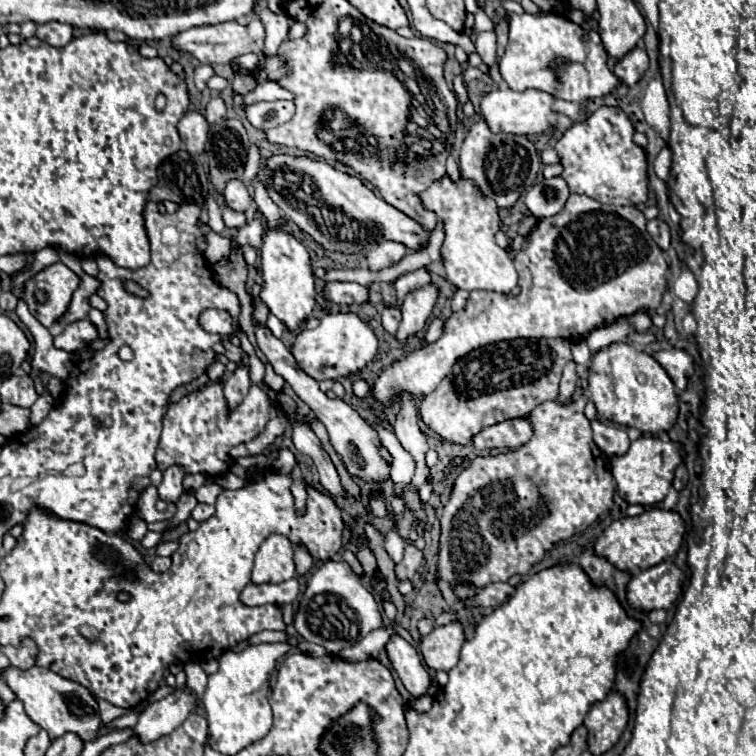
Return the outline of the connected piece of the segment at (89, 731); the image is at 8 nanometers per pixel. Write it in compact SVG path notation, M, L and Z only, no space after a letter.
M33 666L31 670L17 670L17 668L7 668L7 684L11 690L17 694L17 698L25 704L27 716L39 724L43 730L49 732L51 740L61 738L61 734L77 734L83 742L95 740L101 736L101 720L99 720L99 708L97 702L93 700L91 692L67 678L61 678L59 674L51 670L43 670L39 666Z

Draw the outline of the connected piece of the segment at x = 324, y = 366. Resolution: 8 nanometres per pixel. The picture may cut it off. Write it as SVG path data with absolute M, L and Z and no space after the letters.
M327 312L315 330L303 330L297 334L291 352L299 368L321 382L339 380L361 372L377 356L377 346L379 342L375 332L355 312Z

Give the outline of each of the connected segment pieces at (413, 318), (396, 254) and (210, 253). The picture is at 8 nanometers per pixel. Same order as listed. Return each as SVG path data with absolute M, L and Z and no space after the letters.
M427 284L423 288L407 294L405 302L401 304L403 320L397 330L397 340L401 344L405 344L413 334L417 334L425 328L425 320L429 318L431 310L435 306L435 300L437 300L437 286L435 284Z
M381 242L377 248L373 248L371 252L367 252L367 266L373 272L379 272L383 268L389 268L397 262L401 262L401 258L407 254L407 248L401 246L399 242Z
M209 234L207 236L207 262L209 264L223 264L225 258L231 252L231 238L223 238L217 234Z

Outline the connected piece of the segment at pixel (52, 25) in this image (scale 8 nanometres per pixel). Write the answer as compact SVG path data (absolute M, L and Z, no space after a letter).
M47 22L47 24L37 26L35 36L39 40L59 48L59 46L65 46L73 38L73 28L69 24L63 24L63 22Z

